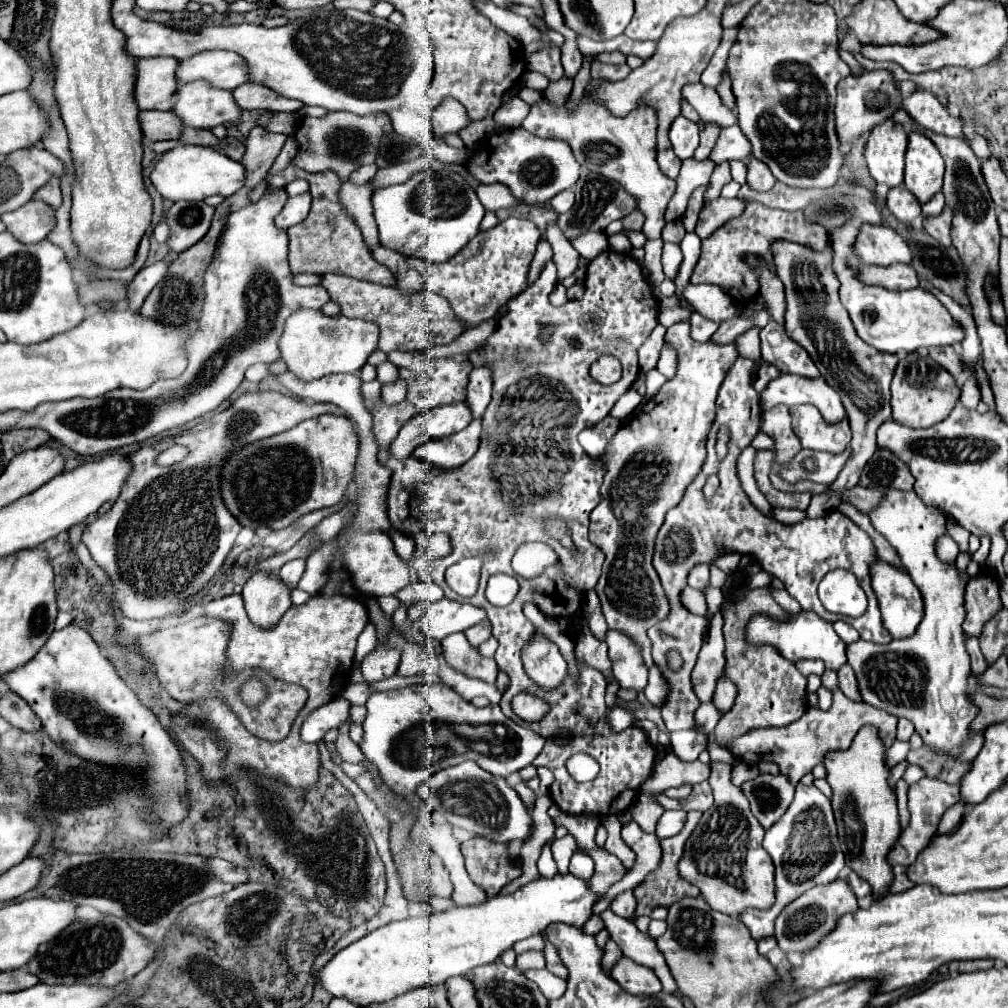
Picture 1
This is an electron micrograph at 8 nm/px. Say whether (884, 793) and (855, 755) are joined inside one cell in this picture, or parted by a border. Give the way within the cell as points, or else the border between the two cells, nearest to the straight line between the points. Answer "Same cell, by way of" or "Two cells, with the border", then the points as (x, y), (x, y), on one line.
Same cell, by way of (860, 780)

